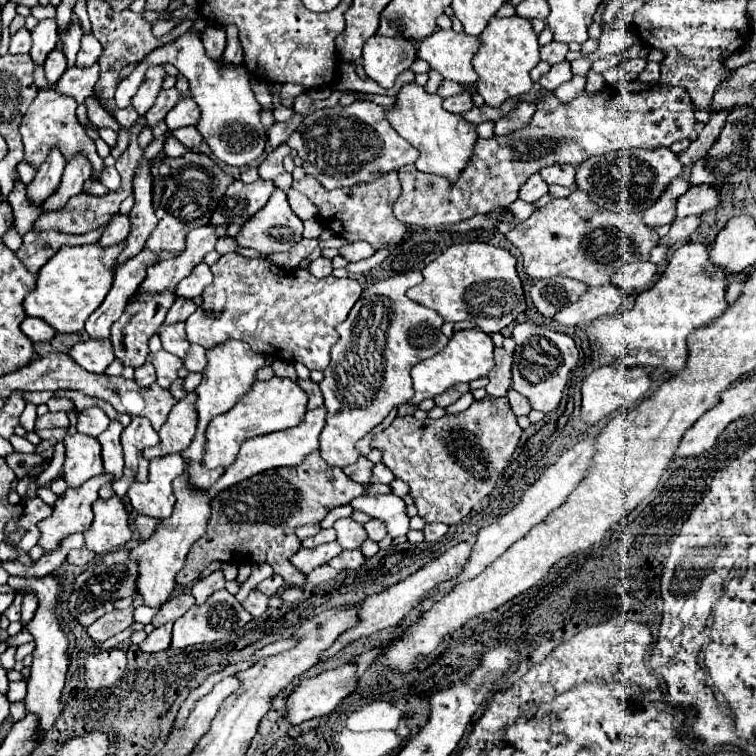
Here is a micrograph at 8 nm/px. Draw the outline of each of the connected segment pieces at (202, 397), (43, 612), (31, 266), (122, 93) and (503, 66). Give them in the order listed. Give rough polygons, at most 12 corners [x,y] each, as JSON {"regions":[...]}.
{"regions":[[[244,341],[206,351],[196,387],[198,431],[182,459],[202,463],[208,423],[272,365]],[[8,577],[38,597],[26,625],[36,641],[26,709],[38,743],[60,715],[68,637],[56,607],[60,577]],[[100,227],[86,235],[28,231],[18,259],[30,273],[62,247],[96,243]],[[190,27],[150,51],[116,89],[128,107],[150,65],[172,63],[200,107],[216,159],[248,165],[266,147],[240,65],[206,57]],[[518,15],[480,33],[472,59],[486,105],[532,89],[538,35]]]}

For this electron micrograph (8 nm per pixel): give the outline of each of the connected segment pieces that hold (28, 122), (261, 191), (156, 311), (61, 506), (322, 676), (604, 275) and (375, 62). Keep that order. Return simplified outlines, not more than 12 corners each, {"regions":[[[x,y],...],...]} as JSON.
{"regions":[[[40,89],[20,123],[24,161],[54,147],[84,155],[98,181],[104,161],[74,113],[78,103]],[[234,181],[210,223],[244,225],[274,191],[274,183]],[[174,291],[138,295],[112,327],[114,355],[128,367],[148,359]],[[98,475],[68,487],[54,513],[38,523],[40,545],[58,543],[92,523],[98,489],[114,475]],[[348,665],[302,679],[282,719],[300,725],[330,713],[356,689]],[[574,189],[506,239],[526,275],[604,285],[658,233]],[[372,35],[362,53],[370,79],[392,89],[410,69],[416,45]]]}

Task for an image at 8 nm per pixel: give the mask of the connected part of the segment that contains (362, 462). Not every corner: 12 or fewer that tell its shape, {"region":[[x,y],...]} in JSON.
{"region":[[360,457],[358,463],[346,467],[350,479],[368,483],[372,477],[370,459]]}

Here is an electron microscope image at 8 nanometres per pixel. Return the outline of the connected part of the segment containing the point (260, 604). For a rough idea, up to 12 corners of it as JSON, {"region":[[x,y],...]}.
{"region":[[250,591],[242,603],[250,615],[260,617],[268,609],[268,597]]}

